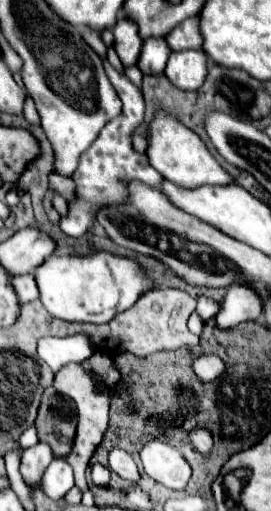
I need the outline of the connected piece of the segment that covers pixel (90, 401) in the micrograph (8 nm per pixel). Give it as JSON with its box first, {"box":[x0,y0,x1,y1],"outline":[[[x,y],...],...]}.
{"box":[54,363,126,491],"outline":[[[68,363],[64,365],[56,379],[54,379],[54,387],[58,393],[64,393],[68,397],[72,397],[76,401],[76,407],[78,407],[78,433],[76,433],[76,439],[74,439],[74,447],[72,447],[72,453],[66,457],[66,461],[72,465],[74,469],[74,477],[76,477],[76,485],[86,491],[88,485],[86,485],[86,467],[90,463],[90,457],[94,455],[96,447],[100,445],[104,433],[106,433],[106,425],[108,425],[108,405],[110,405],[110,397],[124,391],[126,389],[126,383],[124,381],[118,381],[114,385],[106,385],[104,379],[88,369],[84,369],[80,363]]]}

